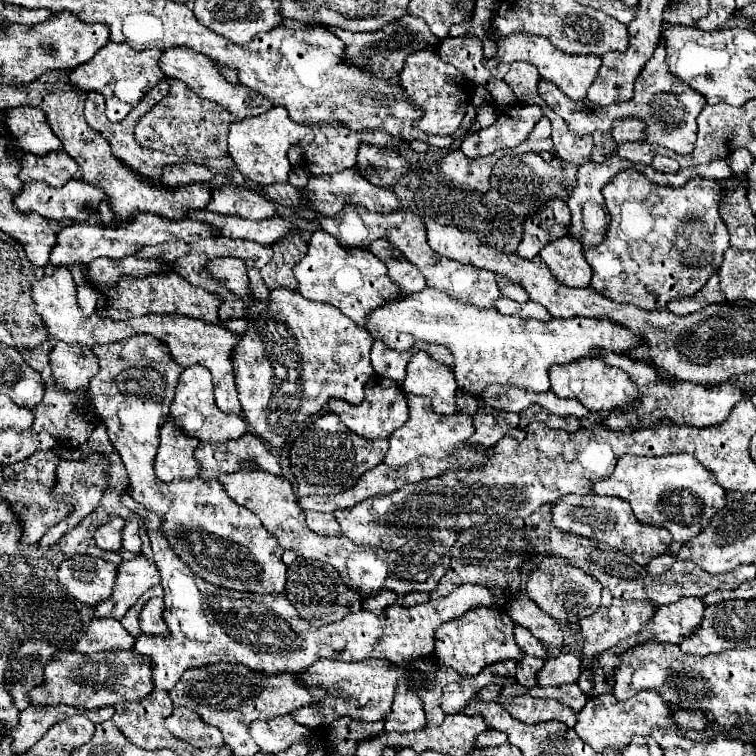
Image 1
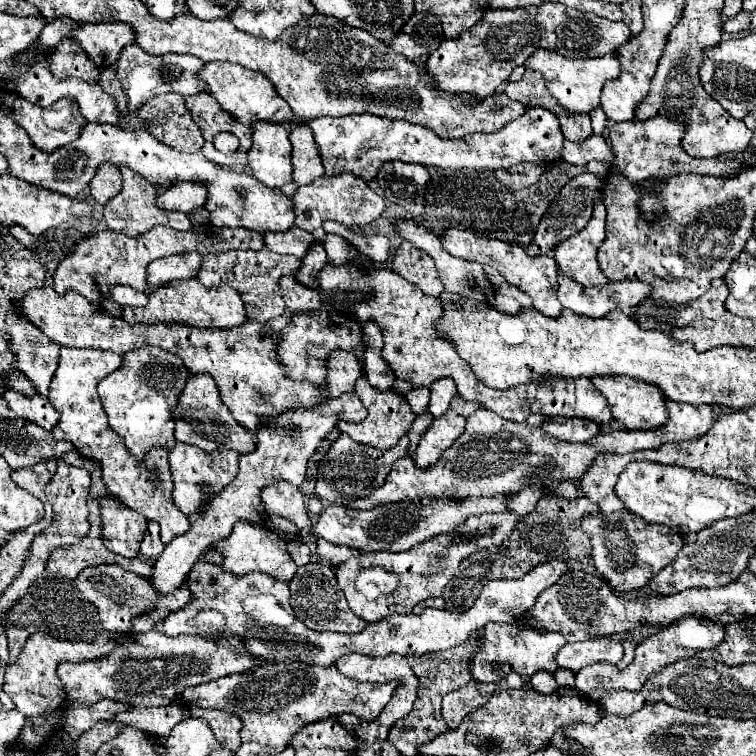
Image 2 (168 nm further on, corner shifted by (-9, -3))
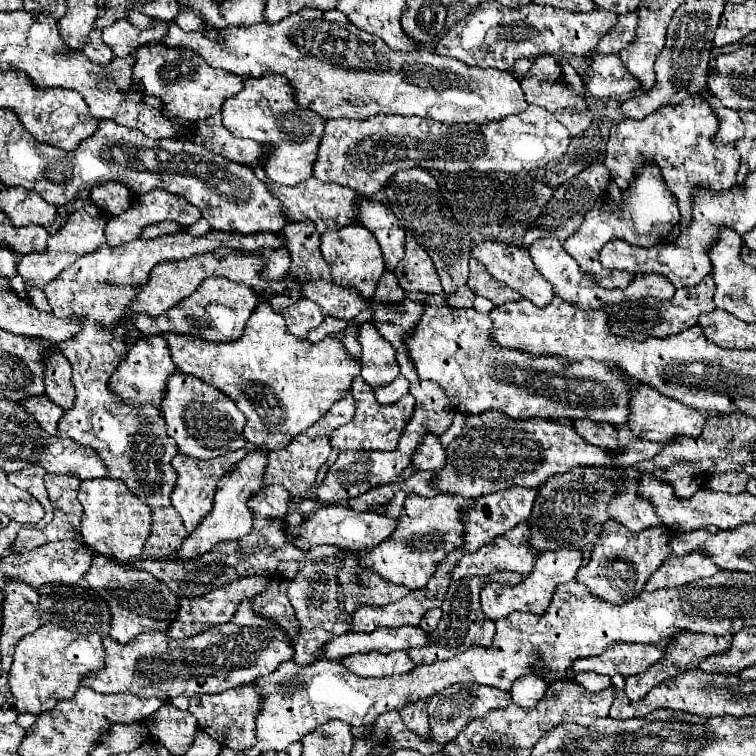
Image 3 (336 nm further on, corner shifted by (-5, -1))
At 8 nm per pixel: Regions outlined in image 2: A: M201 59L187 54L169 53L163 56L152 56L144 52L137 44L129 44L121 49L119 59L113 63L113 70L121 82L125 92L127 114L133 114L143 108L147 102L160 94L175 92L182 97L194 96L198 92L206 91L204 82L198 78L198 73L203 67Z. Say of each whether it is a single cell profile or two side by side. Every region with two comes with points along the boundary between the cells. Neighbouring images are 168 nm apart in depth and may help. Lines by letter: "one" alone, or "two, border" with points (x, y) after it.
A: one

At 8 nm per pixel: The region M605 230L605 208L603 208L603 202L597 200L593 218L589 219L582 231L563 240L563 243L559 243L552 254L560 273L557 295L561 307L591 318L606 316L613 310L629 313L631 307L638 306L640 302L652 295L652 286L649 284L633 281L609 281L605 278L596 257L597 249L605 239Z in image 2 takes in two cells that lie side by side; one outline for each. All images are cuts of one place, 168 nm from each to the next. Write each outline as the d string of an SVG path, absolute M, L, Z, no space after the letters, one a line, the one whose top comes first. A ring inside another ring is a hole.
M597 200L593 218L589 219L582 231L577 232L559 243L552 258L558 266L559 273L575 280L581 286L604 286L610 282L601 272L596 252L605 239L605 208Z
M559 274L557 295L562 308L571 310L571 312L582 316L599 318L606 316L608 312L613 310L629 313L631 307L638 306L647 297L651 297L652 286L643 282L610 281L604 286L588 287L581 286L575 280L568 279L566 276Z

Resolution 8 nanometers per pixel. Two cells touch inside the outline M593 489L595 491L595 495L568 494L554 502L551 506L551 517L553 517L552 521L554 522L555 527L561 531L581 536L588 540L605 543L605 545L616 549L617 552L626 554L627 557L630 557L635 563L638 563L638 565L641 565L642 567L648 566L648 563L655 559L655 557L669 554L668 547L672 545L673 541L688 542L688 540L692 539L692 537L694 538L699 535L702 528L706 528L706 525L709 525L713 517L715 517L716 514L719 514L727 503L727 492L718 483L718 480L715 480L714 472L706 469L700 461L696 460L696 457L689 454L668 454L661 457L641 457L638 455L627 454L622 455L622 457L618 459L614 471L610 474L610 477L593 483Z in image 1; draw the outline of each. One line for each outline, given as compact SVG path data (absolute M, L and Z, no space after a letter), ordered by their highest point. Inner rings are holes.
M668 454L661 457L641 457L638 455L622 455L618 459L610 477L593 483L595 494L618 497L628 501L638 521L644 525L662 527L671 533L674 541L688 542L700 534L716 514L726 506L726 490L715 480L714 472L706 469L696 457L689 454Z
M568 494L551 506L551 517L555 527L561 531L581 536L613 547L642 567L660 555L669 554L668 547L674 538L662 527L644 525L636 519L630 503L618 497L582 494Z

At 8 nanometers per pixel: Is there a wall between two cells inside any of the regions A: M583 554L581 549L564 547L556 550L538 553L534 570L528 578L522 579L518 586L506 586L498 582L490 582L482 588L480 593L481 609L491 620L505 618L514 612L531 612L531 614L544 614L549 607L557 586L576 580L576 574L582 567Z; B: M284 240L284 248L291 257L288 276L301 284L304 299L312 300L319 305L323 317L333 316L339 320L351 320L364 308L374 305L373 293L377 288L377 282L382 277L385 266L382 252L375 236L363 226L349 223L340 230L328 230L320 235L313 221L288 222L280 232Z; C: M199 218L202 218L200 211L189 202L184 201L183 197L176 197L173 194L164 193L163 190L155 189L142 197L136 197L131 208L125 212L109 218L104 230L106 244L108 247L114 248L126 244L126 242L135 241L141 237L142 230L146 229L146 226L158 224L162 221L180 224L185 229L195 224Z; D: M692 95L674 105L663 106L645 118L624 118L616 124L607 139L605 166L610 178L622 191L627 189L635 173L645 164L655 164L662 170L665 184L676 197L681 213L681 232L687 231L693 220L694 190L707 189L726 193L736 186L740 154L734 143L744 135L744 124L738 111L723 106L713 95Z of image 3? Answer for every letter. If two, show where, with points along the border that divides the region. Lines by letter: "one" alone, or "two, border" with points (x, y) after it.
A: one
B: two, border (321, 235), (319, 248), (330, 267), (331, 280), (371, 301)
C: one
D: two, border (708, 97), (710, 105), (717, 114), (719, 123), (716, 138), (719, 141), (733, 143)

